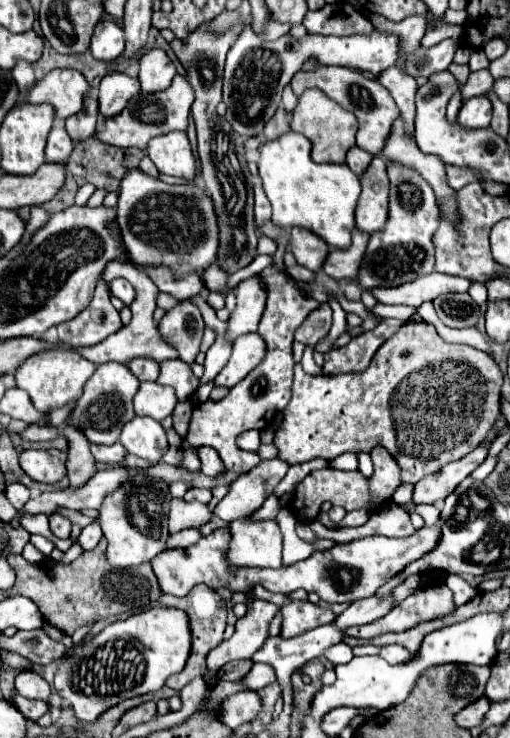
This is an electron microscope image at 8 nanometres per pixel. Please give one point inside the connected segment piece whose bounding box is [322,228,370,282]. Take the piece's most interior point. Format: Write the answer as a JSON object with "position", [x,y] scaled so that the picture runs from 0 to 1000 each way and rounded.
{"position":[669,359]}

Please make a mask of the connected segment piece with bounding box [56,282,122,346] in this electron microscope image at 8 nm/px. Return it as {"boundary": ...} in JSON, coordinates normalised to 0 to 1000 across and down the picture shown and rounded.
{"boundary":[[[192,382],[176,415],[137,436],[122,436],[110,444],[118,463],[133,469],[180,469],[235,447],[239,444],[235,425],[216,409],[212,385]]]}

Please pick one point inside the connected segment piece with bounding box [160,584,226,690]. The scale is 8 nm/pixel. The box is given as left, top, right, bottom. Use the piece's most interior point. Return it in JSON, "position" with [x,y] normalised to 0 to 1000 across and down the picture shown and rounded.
{"position":[400,821]}

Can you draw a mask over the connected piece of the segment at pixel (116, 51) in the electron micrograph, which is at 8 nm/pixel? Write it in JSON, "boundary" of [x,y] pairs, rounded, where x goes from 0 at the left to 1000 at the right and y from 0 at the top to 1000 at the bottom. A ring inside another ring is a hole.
{"boundary":[[[216,24],[196,27],[188,33],[188,41],[184,41],[184,49],[180,49],[176,70],[188,81],[204,81],[204,84],[227,81],[243,70],[239,38]]]}

